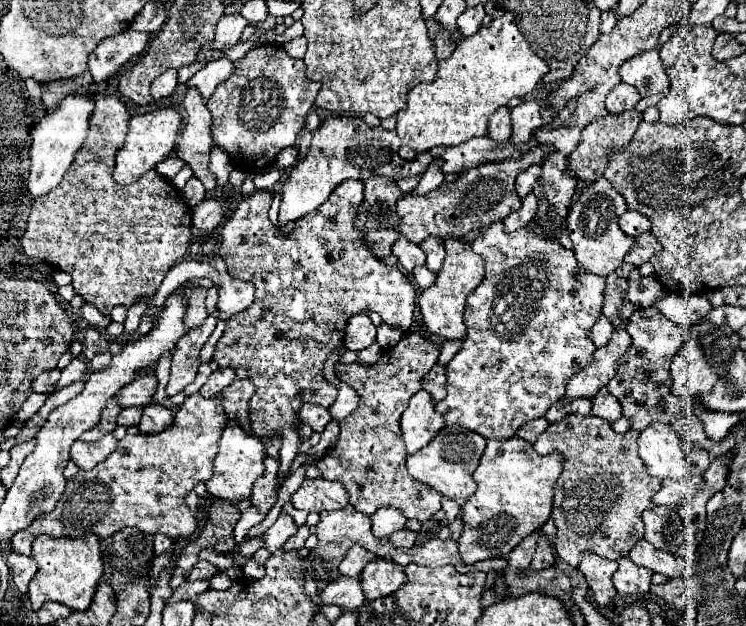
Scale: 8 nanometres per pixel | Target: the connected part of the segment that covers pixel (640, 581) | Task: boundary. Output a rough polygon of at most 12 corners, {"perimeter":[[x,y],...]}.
{"perimeter":[[628,556],[618,560],[614,586],[620,594],[644,596],[652,572]]}

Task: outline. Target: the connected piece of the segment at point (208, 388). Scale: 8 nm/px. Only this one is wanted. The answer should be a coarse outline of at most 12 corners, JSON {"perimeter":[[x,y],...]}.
{"perimeter":[[216,368],[200,388],[204,398],[232,384],[232,368]]}

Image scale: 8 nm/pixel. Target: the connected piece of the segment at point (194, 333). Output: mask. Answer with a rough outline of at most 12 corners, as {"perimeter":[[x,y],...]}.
{"perimeter":[[212,312],[198,330],[178,340],[172,356],[170,398],[194,382],[200,350],[214,332]]}

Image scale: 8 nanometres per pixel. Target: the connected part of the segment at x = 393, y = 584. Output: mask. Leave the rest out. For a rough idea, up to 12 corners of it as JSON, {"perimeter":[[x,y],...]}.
{"perimeter":[[378,558],[360,582],[366,600],[396,592],[406,574],[396,562]]}

